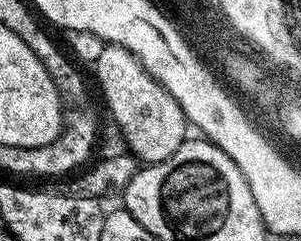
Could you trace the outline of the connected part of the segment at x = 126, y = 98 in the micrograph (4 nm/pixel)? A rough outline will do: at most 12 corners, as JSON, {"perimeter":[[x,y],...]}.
{"perimeter":[[123,47],[96,61],[108,116],[141,163],[175,155],[183,111]]}

